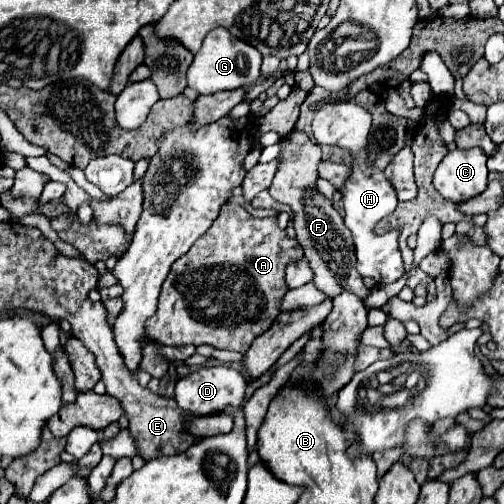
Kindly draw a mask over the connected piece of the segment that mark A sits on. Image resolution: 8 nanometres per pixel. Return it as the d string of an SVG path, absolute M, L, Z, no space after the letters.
M223 205L213 225L193 243L193 247L183 257L173 263L159 295L159 309L151 321L147 321L147 337L163 345L209 343L217 349L245 353L253 339L265 333L279 315L279 305L287 291L285 267L299 257L303 257L303 247L297 243L297 239L289 239L287 233L279 229L275 217L255 219L239 205Z

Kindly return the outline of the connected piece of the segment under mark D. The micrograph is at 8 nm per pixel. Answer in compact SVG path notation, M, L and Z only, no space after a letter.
M207 365L201 367L199 371L183 377L177 381L175 385L175 401L179 403L181 409L193 413L193 415L213 415L223 411L225 405L233 405L233 407L241 407L241 403L245 401L245 393L247 393L249 381L243 377L243 373L229 369L225 365Z

